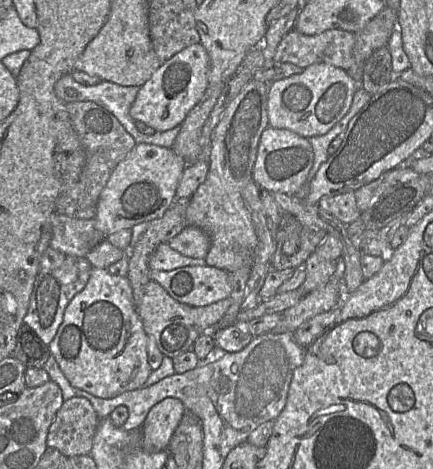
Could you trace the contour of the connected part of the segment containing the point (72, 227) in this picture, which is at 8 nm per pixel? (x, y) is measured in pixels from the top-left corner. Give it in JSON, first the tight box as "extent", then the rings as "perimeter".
{"extent":[50,213,106,257],"perimeter":[[[54,213],[51,224],[50,247],[66,256],[86,257],[106,239],[97,230],[94,219],[78,219]]]}

